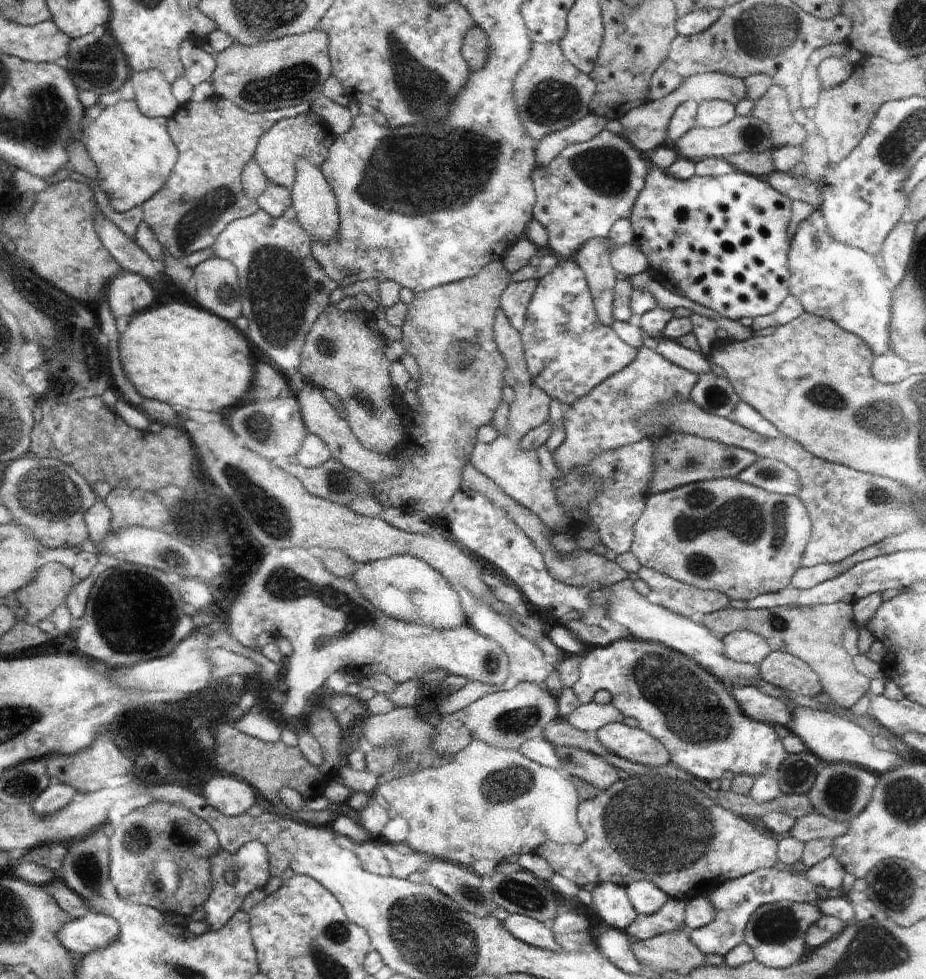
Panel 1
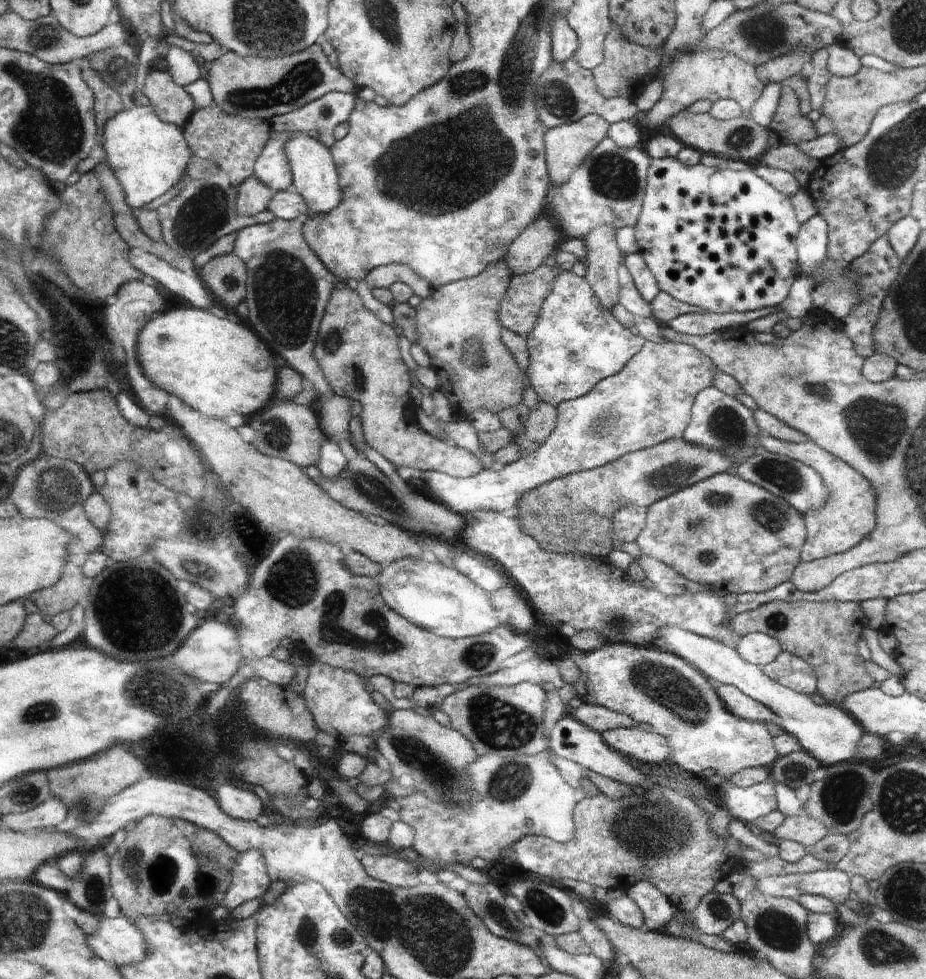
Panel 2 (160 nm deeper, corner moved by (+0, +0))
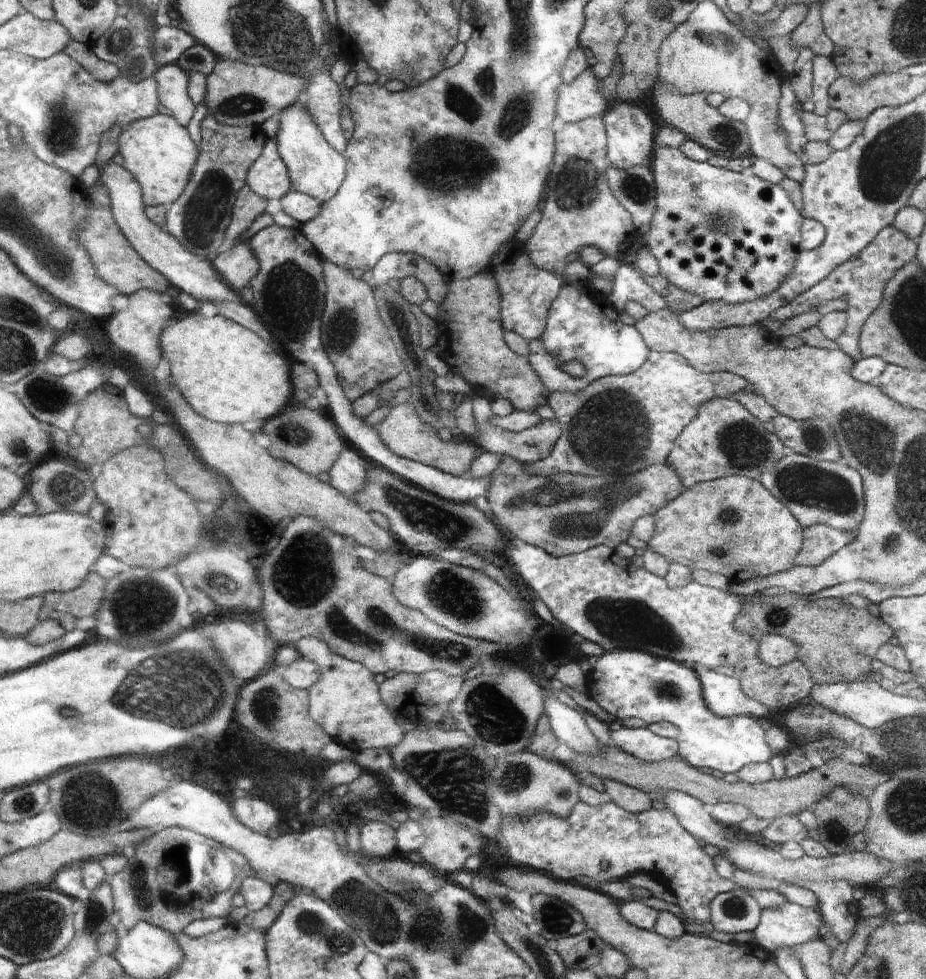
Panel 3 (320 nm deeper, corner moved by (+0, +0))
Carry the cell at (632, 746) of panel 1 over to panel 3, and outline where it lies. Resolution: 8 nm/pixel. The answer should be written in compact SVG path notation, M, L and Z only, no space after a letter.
M621 726L610 732L610 742L614 746L648 762L660 762L675 759L679 754L679 744L676 739L661 737L650 731L648 727L630 728Z

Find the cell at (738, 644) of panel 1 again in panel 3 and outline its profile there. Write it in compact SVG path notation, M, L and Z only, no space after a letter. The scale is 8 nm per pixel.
M764 635L758 638L760 662L781 667L797 660L797 646L785 636Z

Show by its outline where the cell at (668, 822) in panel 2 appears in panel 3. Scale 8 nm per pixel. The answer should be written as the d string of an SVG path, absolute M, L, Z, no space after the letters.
M610 800L601 807L580 801L576 804L576 812L572 812L572 816L568 818L549 812L532 814L526 818L504 816L500 834L502 834L502 844L516 864L538 872L548 872L550 876L556 876L556 880L572 882L578 876L586 876L600 882L612 878L626 878L626 874L633 872L645 872L676 895L680 910L690 918L690 922L702 924L710 921L710 901L716 894L728 892L734 886L734 884L712 884L712 860L702 852L698 839L692 836L692 833L688 834L679 817L670 809L652 807L648 811L631 813Z

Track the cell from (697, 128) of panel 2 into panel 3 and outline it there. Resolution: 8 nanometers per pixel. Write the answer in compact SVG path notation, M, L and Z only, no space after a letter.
M660 84L653 88L656 106L660 116L671 127L683 132L688 139L696 141L706 147L712 154L724 157L738 158L750 153L750 133L746 123L733 121L724 116L717 107L712 106L707 100L707 95L701 92L681 93L672 85Z

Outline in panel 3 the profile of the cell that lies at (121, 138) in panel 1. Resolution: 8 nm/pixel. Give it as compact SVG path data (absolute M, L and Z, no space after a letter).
M161 111L160 114L140 119L122 127L119 136L119 153L124 158L123 167L130 171L142 186L145 206L174 203L183 194L192 168L195 168L198 148L192 142L184 125L174 117Z

